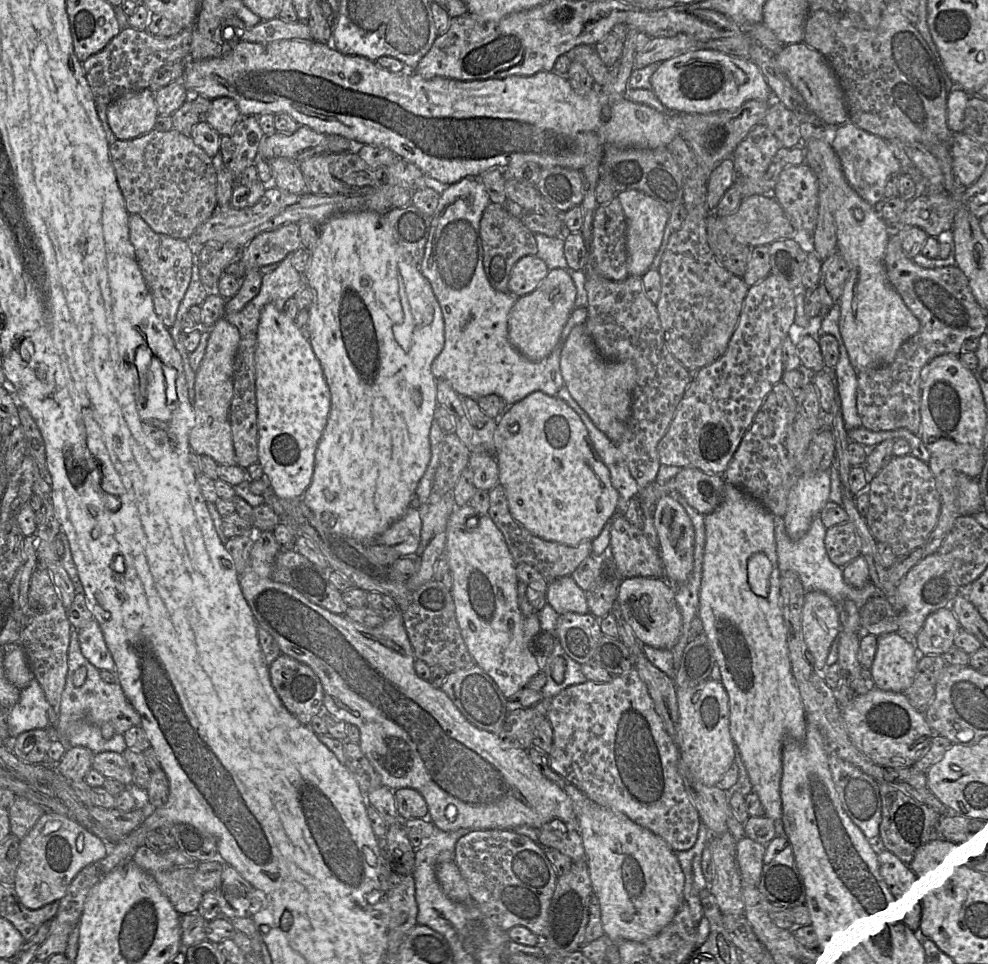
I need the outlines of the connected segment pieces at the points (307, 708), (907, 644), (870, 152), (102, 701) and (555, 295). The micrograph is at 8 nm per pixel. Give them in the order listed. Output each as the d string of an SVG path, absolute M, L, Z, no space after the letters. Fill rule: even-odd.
M285 654L269 666L271 684L285 708L303 725L323 713L320 679L307 665Z
M900 632L879 636L871 666L875 687L904 693L913 683L920 654L914 641Z
M851 121L845 122L832 133L829 143L838 155L843 173L849 185L871 206L884 198L884 189L888 178L901 173L901 166L886 141L870 134Z
M72 627L68 649L68 674L62 692L58 723L51 728L53 738L65 743L66 730L75 722L88 722L98 727L103 723L110 723L116 734L124 736L124 733L132 727L141 725L141 718L126 698L120 683L105 682L100 676L100 670L83 656L79 645L78 630ZM81 667L86 668L87 676L84 684L77 687L73 683L73 677Z
M567 269L549 270L530 294L516 299L508 315L508 338L511 345L533 362L547 358L556 347L575 307L576 287Z

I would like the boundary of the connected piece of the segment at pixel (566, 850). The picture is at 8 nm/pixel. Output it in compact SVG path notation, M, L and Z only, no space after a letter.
M554 819L538 829L538 843L543 848L554 848L568 856L573 862L585 861L585 850L580 833L567 828L560 820Z

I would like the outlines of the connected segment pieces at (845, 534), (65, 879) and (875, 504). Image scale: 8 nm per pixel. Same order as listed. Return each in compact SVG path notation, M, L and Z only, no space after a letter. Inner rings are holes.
M847 520L827 528L825 548L830 560L841 568L860 556L860 540L854 525Z
M43 814L34 827L20 840L19 864L16 870L14 890L20 902L29 910L37 910L53 902L59 902L67 892L67 889L76 875L86 866L97 863L105 858L107 851L105 843L95 834L85 829L72 817L64 817L57 814ZM78 836L84 836L84 849L77 851L76 840Z
M912 455L892 457L874 477L869 477L869 506L866 524L877 542L890 546L893 553L903 556L921 547L935 528L941 498L929 465Z

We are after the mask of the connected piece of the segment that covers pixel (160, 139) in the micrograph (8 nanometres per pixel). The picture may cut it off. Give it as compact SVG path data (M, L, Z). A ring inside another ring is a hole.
M175 129L152 130L132 140L117 139L109 145L109 155L129 215L139 215L154 232L188 240L196 228L210 218L216 210L216 170L212 158L197 146L190 136Z

